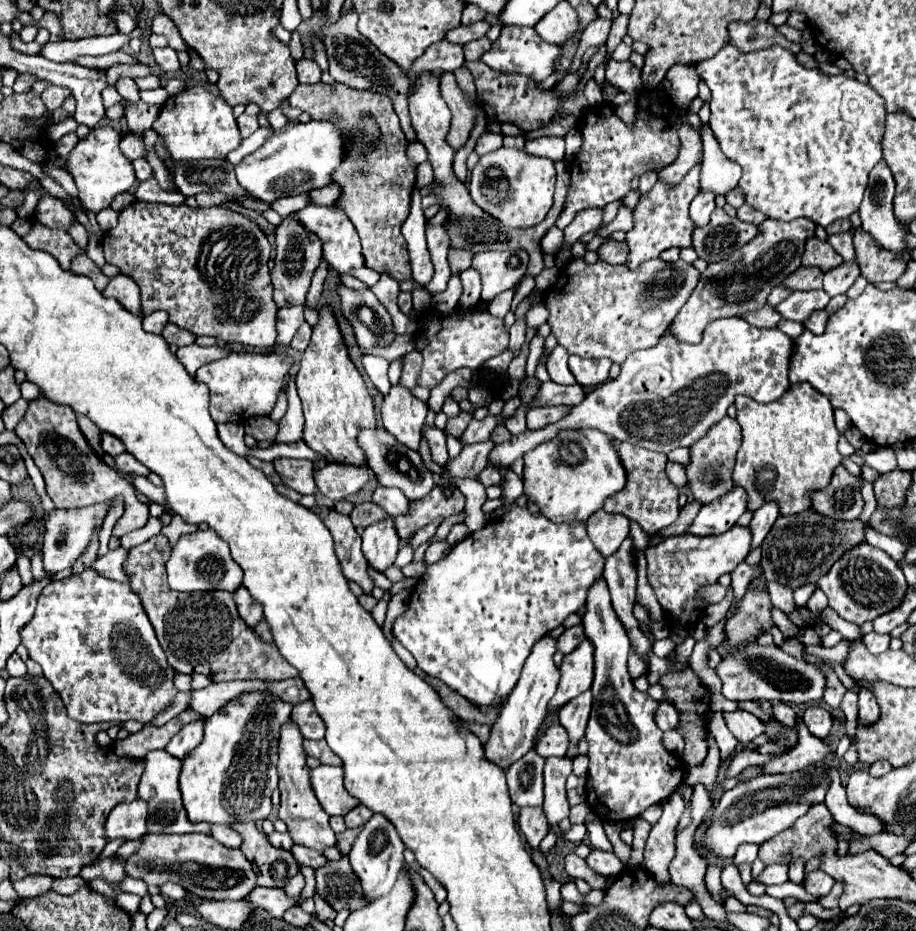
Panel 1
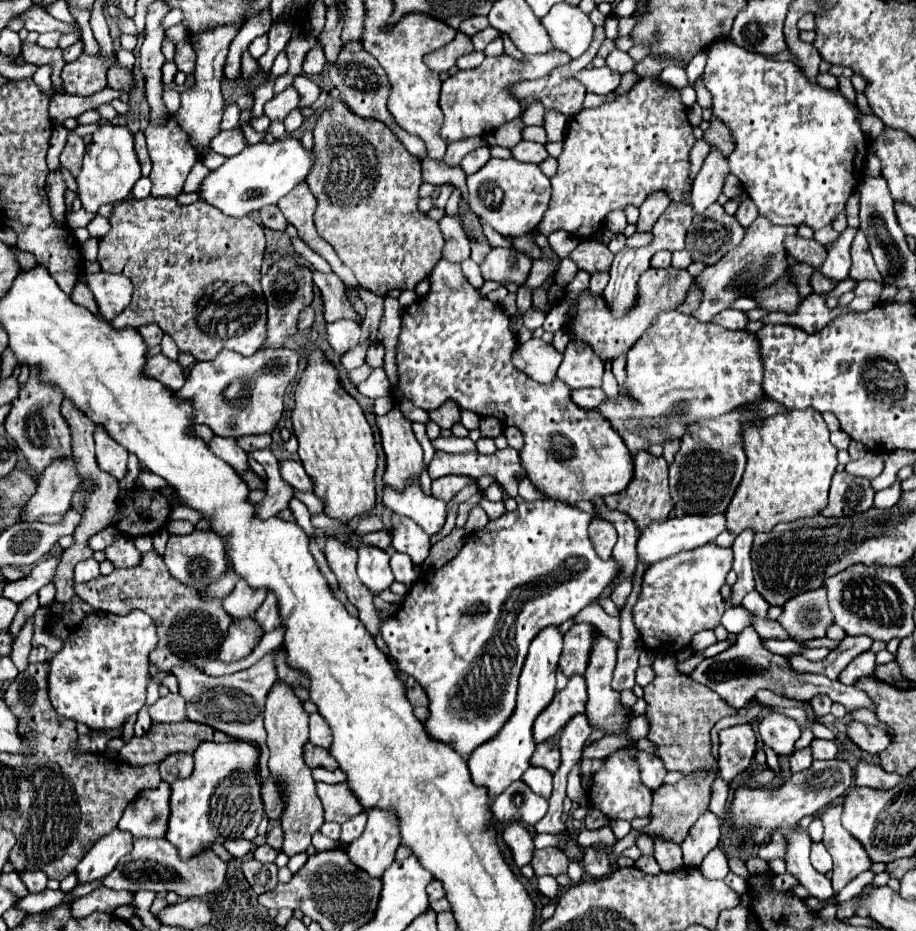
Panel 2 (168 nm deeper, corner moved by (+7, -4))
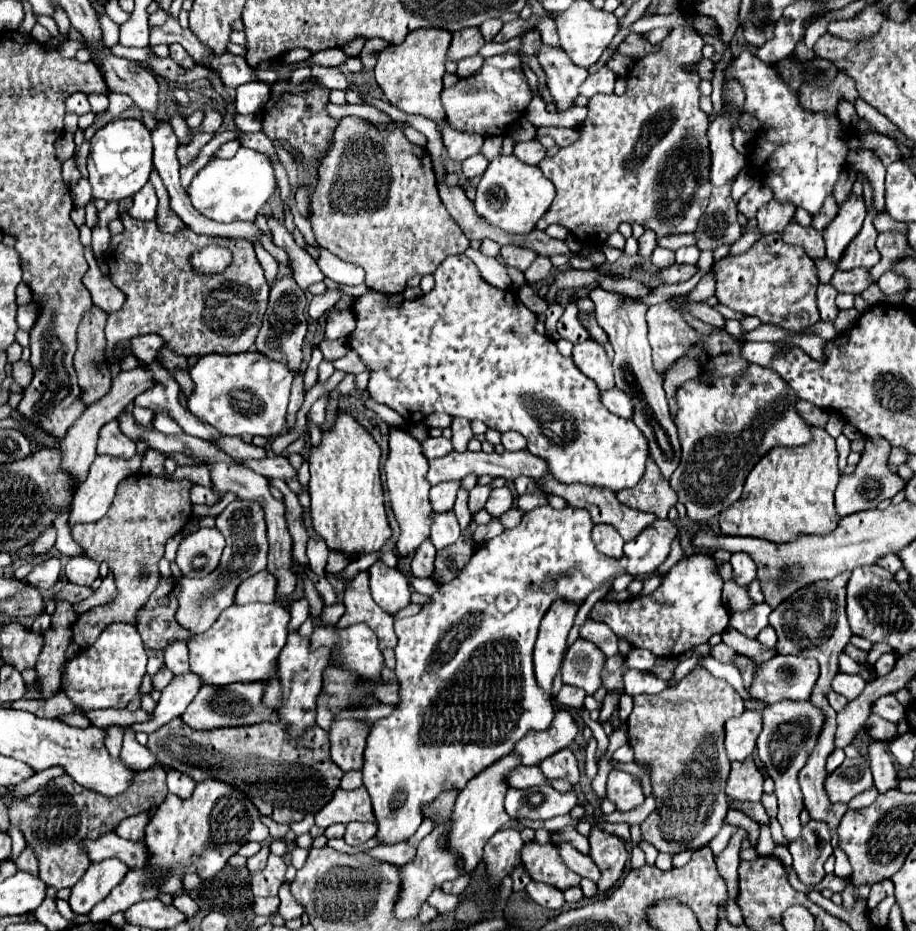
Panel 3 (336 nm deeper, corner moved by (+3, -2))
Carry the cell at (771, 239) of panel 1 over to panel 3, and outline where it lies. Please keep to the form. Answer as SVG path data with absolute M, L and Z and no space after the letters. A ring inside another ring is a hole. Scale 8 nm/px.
M771 199L769 203L765 203L765 207L761 207L761 211L757 211L759 229L763 231L763 235L771 231L781 233L785 225L791 223L793 215L795 215L795 207L789 207L789 203L777 203L777 199Z

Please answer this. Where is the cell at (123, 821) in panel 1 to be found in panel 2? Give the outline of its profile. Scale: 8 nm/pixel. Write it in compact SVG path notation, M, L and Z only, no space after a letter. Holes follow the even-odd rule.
M113 829L113 833L107 833L97 843L89 847L89 853L81 859L75 873L79 875L79 883L87 883L93 879L101 879L109 875L117 861L129 853L133 847L133 835L125 833L123 829Z

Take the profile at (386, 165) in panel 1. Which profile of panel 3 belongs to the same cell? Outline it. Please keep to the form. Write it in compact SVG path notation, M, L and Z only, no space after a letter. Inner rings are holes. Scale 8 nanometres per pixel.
M343 117L341 129L335 129L333 147L319 169L319 181L311 203L315 239L339 259L363 267L367 273L365 285L369 289L385 295L403 293L411 277L433 273L443 259L465 253L469 247L469 239L461 233L437 195L437 179L427 149L409 143L401 129L377 131L359 117Z

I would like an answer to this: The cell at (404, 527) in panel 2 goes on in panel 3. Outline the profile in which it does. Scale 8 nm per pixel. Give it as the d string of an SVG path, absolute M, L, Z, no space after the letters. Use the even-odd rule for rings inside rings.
M427 539L415 553L413 561L411 561L411 571L415 577L431 577L435 571L435 547L433 543Z

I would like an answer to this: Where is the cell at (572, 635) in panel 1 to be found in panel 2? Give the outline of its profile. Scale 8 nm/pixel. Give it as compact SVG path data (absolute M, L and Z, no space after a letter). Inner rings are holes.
M575 623L563 637L565 647L559 659L559 667L567 677L573 673L583 675L589 659L589 649L593 641L593 625L589 623Z

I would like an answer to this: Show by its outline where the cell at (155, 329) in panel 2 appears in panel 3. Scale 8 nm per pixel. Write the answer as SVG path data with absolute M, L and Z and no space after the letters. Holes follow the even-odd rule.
M139 335L131 341L131 353L143 363L143 365L149 365L155 361L157 357L157 351L159 347L163 345L163 339L157 337L157 335Z

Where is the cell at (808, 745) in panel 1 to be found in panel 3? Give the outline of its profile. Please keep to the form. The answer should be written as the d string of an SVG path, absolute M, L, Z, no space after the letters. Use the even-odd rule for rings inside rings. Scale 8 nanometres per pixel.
M753 759L733 761L727 781L727 797L739 801L761 801L763 795L763 773Z

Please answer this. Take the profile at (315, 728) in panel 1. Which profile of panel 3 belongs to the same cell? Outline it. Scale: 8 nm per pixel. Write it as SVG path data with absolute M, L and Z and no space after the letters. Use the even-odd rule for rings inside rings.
M357 719L333 721L333 727L329 731L331 757L345 773L361 769L367 733L369 725L363 721Z

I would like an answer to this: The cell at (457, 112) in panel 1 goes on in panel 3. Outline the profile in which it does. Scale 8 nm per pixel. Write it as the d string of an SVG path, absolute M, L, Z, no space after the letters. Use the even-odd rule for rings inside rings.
M507 51L485 59L477 75L471 75L469 79L459 79L455 87L443 89L441 101L447 119L455 129L477 133L483 137L505 135L507 129L525 115L525 109L531 101L531 89L527 85L527 77L523 73L517 51Z

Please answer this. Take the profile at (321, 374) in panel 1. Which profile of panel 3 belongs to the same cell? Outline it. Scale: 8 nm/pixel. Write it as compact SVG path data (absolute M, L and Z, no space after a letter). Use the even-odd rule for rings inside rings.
M339 413L335 427L329 433L323 433L321 445L311 447L311 521L313 529L325 539L331 551L341 551L349 557L377 553L391 539L379 473L379 457L379 445L347 413Z

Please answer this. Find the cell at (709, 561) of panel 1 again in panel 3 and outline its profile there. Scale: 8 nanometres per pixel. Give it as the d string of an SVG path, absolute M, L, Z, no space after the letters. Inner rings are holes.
M703 553L691 555L681 559L663 579L661 587L657 587L653 593L649 595L641 595L637 597L637 601L627 599L627 601L607 601L607 599L599 599L589 617L593 621L601 621L605 625L609 625L613 629L613 633L619 639L625 639L631 647L641 647L641 649L649 649L655 657L679 657L683 655L687 649L693 649L701 643L707 643L707 639L715 633L723 633L727 629L729 623L729 611L723 607L721 601L721 589L723 589L723 579L715 573L717 563Z

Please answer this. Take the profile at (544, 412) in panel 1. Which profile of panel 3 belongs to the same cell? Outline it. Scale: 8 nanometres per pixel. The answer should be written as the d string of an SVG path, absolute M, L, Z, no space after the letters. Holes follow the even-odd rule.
M509 431L501 435L501 445L505 447L505 451L519 451L519 449L527 449L527 441L521 433Z

